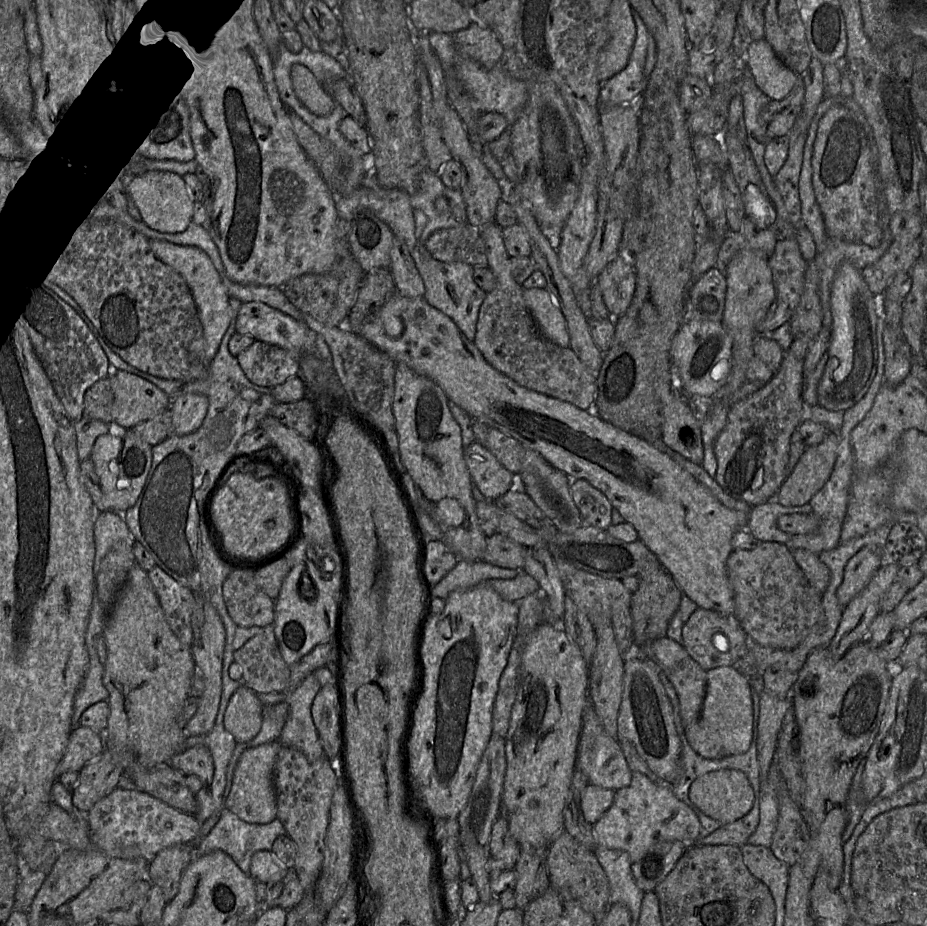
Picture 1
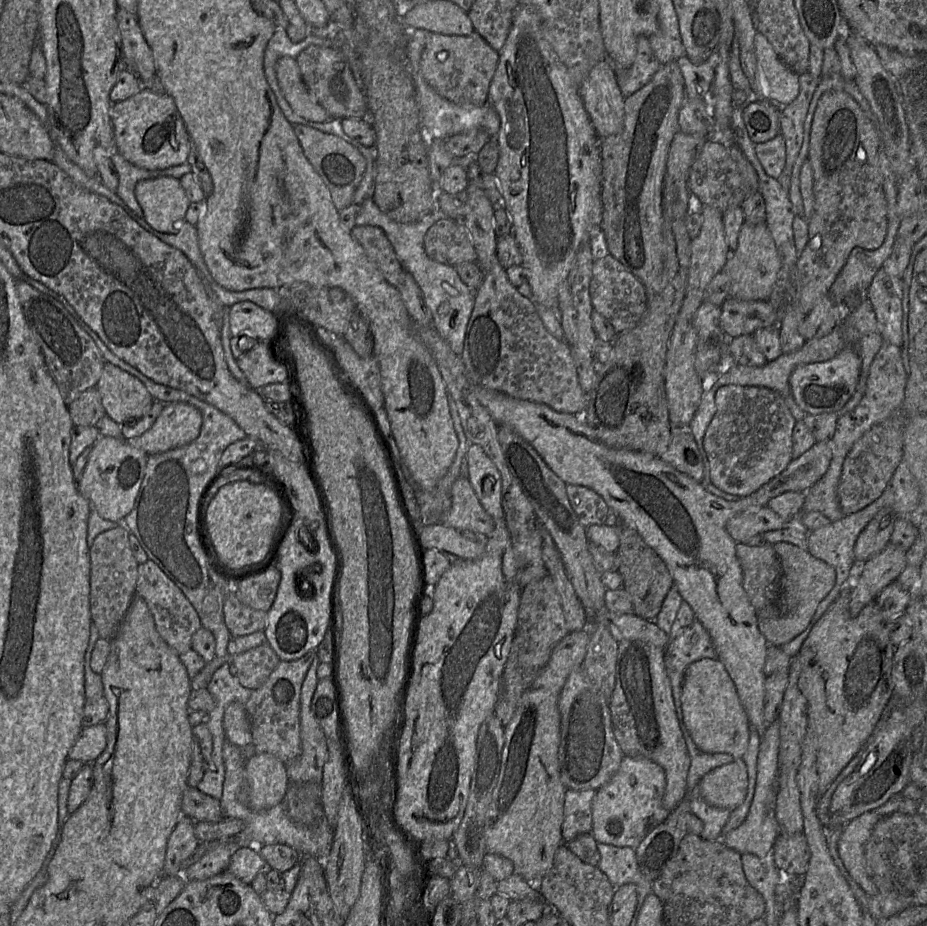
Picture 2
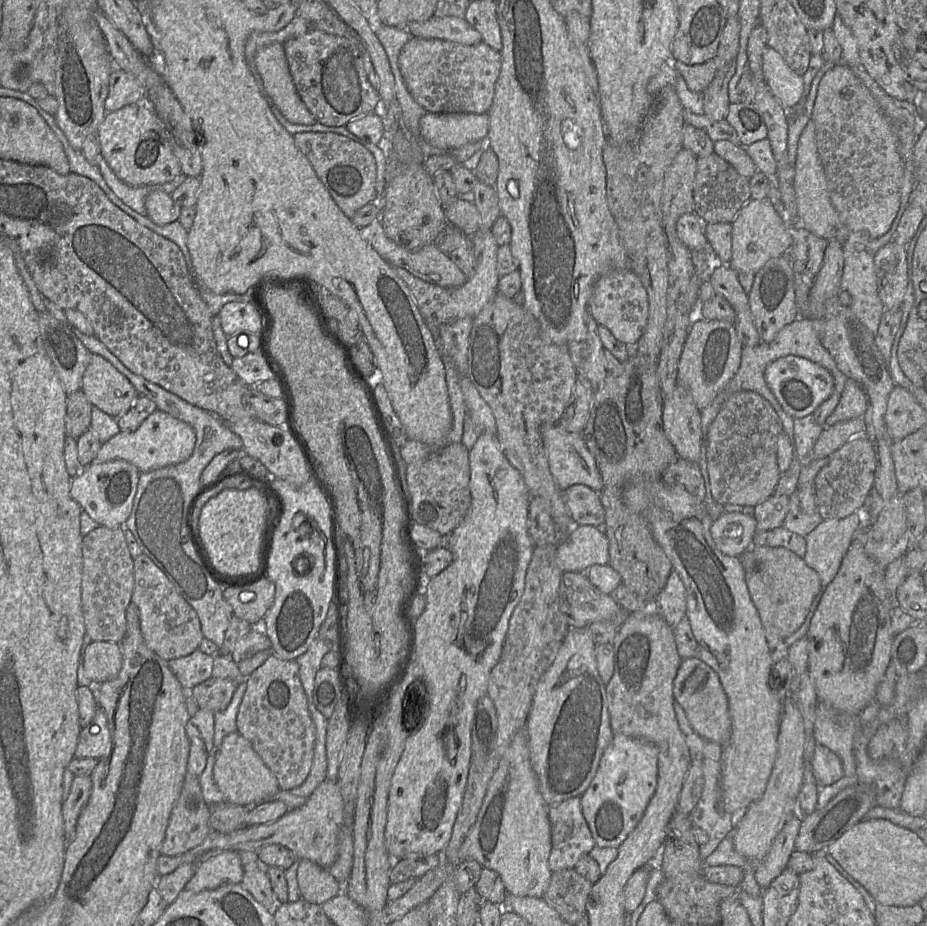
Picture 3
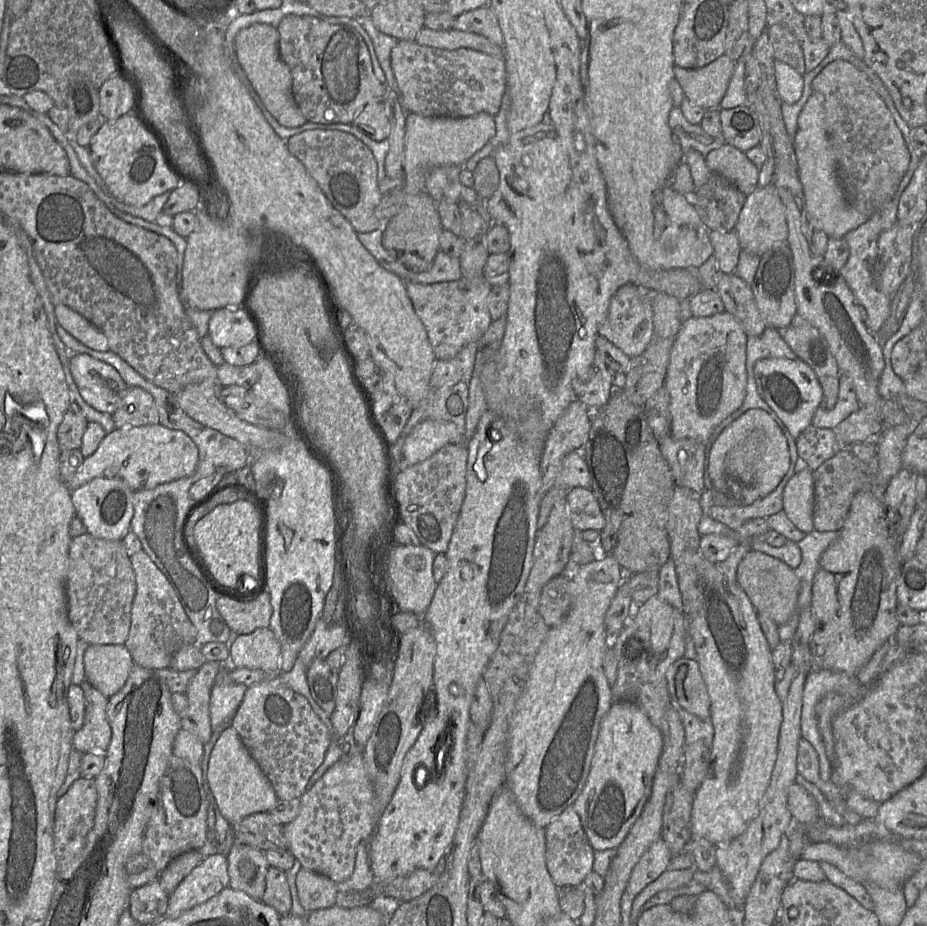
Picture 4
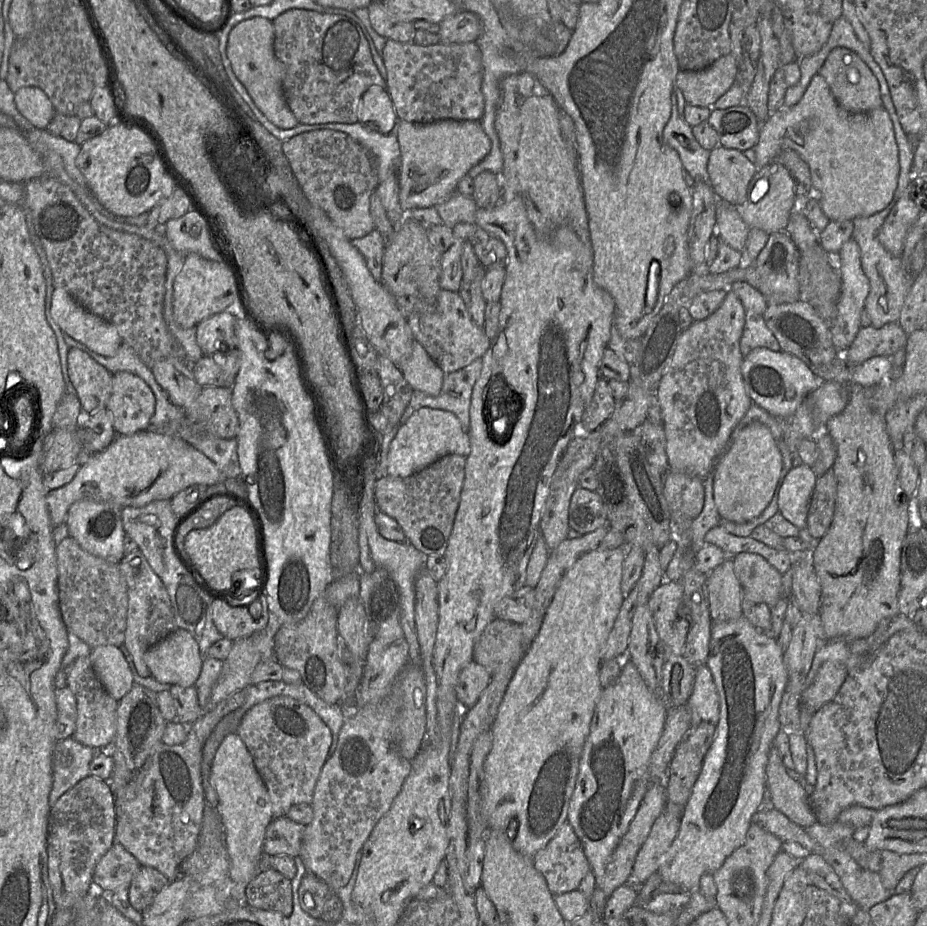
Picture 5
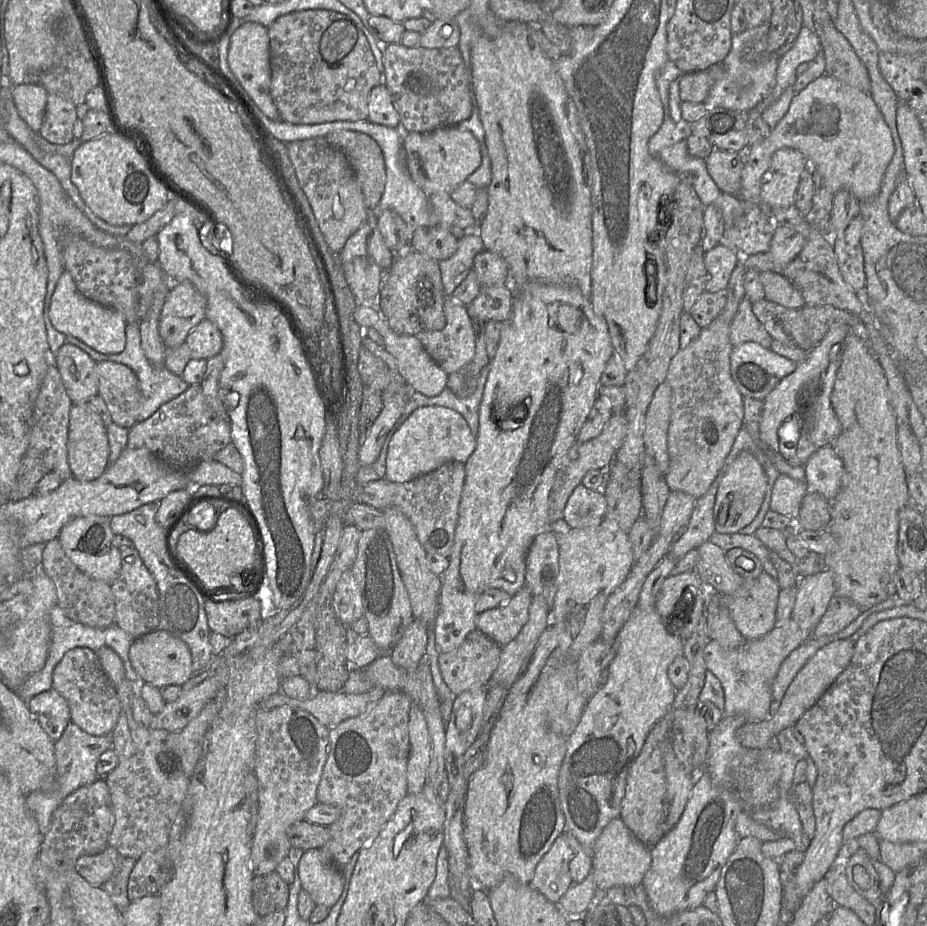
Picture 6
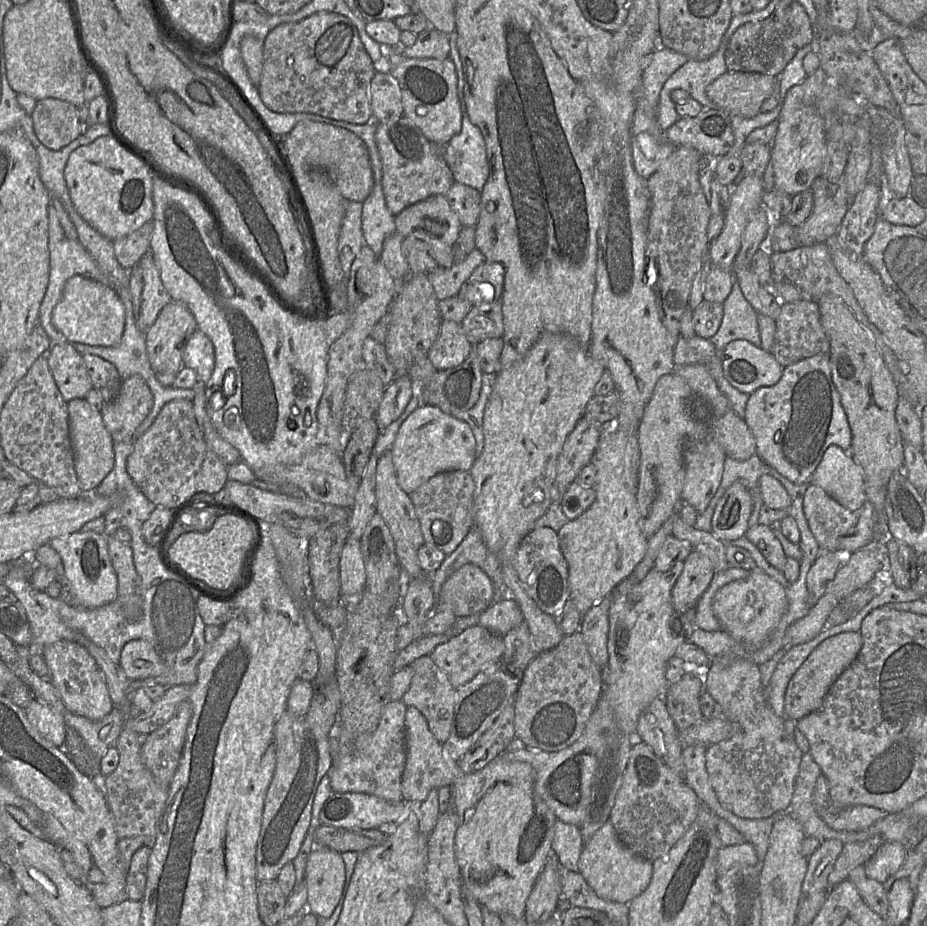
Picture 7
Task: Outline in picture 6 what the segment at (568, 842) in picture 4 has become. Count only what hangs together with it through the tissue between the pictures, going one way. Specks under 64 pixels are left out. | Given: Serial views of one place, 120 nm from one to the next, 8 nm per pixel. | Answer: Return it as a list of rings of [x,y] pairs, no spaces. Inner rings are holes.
[[[560,834],[549,851],[538,862],[529,885],[543,894],[550,902],[557,904],[573,884],[569,863],[573,850],[566,840],[566,834]]]

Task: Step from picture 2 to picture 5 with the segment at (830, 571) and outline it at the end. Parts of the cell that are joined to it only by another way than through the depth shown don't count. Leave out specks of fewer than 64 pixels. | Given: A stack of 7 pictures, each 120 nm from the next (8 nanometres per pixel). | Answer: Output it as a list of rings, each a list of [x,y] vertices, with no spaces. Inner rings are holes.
[[[741,552],[732,556],[733,568],[742,588],[770,609],[783,597],[782,574],[764,557]]]

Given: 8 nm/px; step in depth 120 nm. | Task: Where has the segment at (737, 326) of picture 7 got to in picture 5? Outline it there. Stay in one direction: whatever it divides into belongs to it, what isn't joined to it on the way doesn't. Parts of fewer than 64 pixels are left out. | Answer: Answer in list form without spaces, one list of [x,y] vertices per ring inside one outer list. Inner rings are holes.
[[[745,312],[745,325],[740,339],[740,351],[745,357],[753,349],[759,347],[781,351],[777,339],[768,329],[763,317],[752,312]]]

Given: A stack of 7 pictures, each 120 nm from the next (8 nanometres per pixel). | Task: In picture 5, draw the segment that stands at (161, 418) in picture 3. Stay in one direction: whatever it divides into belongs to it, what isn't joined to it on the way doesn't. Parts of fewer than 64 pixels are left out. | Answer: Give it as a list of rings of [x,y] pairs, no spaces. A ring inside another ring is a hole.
[[[139,431],[130,435],[118,435],[106,449],[83,459],[68,484],[47,492],[46,504],[51,523],[57,526],[65,521],[69,507],[82,499],[114,504],[122,509],[128,506],[137,508],[155,500],[170,500],[176,493],[192,485],[213,485],[224,480],[214,462],[181,438],[155,431]]]

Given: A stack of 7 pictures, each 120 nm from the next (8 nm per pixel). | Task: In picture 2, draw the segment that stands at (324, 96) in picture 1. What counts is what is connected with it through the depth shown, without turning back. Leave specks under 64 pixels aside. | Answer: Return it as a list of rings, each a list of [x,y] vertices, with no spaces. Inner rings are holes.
[[[289,56],[279,58],[275,70],[279,87],[297,115],[312,122],[326,122],[331,118],[310,94],[294,58]]]

